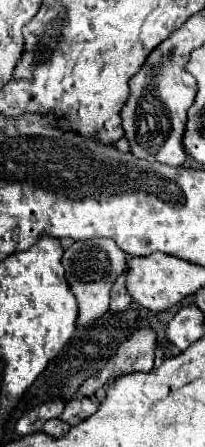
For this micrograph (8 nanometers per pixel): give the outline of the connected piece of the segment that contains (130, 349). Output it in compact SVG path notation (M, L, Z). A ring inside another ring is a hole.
M150 328L134 332L112 356L112 360L94 376L88 378L80 392L86 398L92 398L98 388L102 388L108 380L120 378L122 374L130 372L150 372L154 368L154 348L156 348L156 334Z

